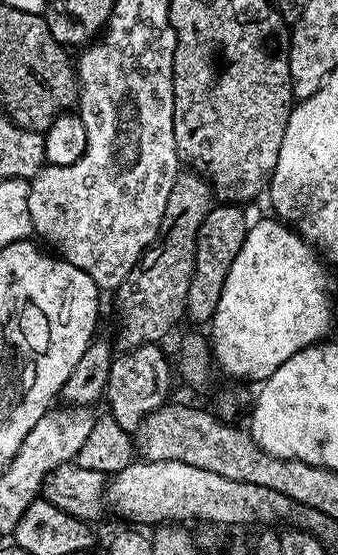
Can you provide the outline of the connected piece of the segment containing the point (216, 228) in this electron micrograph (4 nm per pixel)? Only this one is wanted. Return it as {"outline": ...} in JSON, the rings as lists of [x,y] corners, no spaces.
{"outline":[[[214,204],[206,213],[204,224],[196,236],[196,264],[192,272],[192,284],[188,284],[186,318],[189,321],[208,324],[214,319],[216,304],[220,304],[220,292],[224,292],[224,280],[228,280],[228,268],[240,252],[246,239],[248,221],[241,205]]]}

